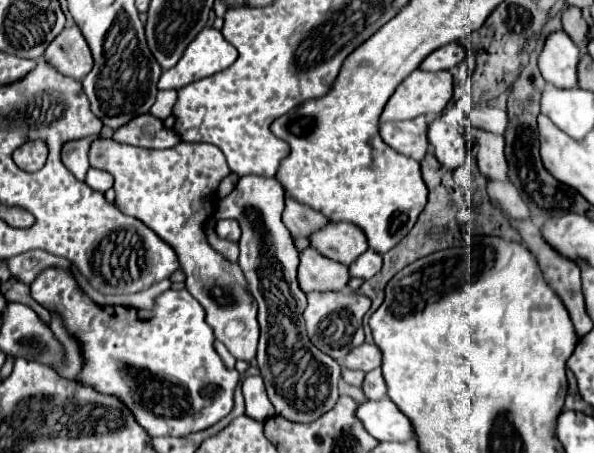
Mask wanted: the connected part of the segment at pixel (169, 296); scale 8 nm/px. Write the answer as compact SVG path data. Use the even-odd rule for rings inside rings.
M47 269L47 271L43 271L35 281L33 281L33 285L31 285L31 297L33 299L37 299L41 305L45 305L47 309L55 309L55 311L59 311L61 315L63 315L63 321L65 321L65 325L67 325L67 329L81 341L81 349L83 349L83 355L85 355L85 369L81 371L81 375L77 377L83 385L93 385L97 391L101 391L101 393L113 393L115 397L121 397L121 401L125 401L125 405L129 405L129 409L133 409L133 415L137 417L137 421L139 421L139 425L149 433L149 435L189 435L189 433L197 433L197 431L203 431L203 429L209 429L211 425L215 425L217 421L221 421L223 417L227 417L229 413L231 413L231 409L233 409L233 393L235 393L235 389L237 389L237 385L239 385L239 379L241 379L241 375L239 375L239 371L229 371L225 365L223 365L223 361L221 361L221 357L217 355L217 351L213 349L213 331L211 331L211 327L205 323L205 311L203 311L203 307L191 297L191 293L189 291L173 291L173 289L169 289L169 291L165 291L159 299L157 299L157 303L155 303L155 307L151 309L151 311L141 311L141 309L133 309L133 307L123 307L123 305L119 305L119 307L101 307L101 305L97 305L93 299L89 299L81 289L79 289L79 285L75 283L75 279L67 273L67 271L61 271L61 269Z

